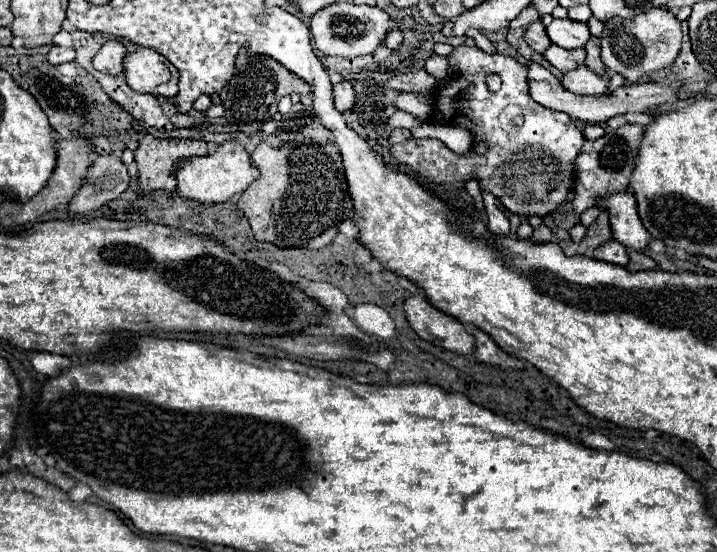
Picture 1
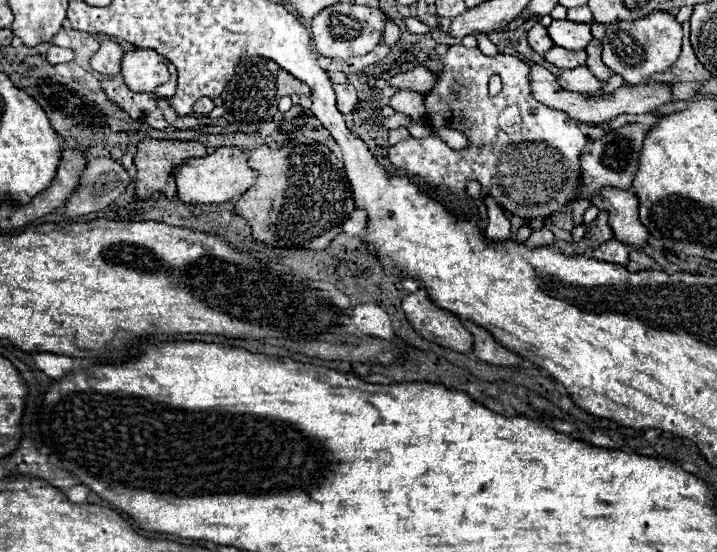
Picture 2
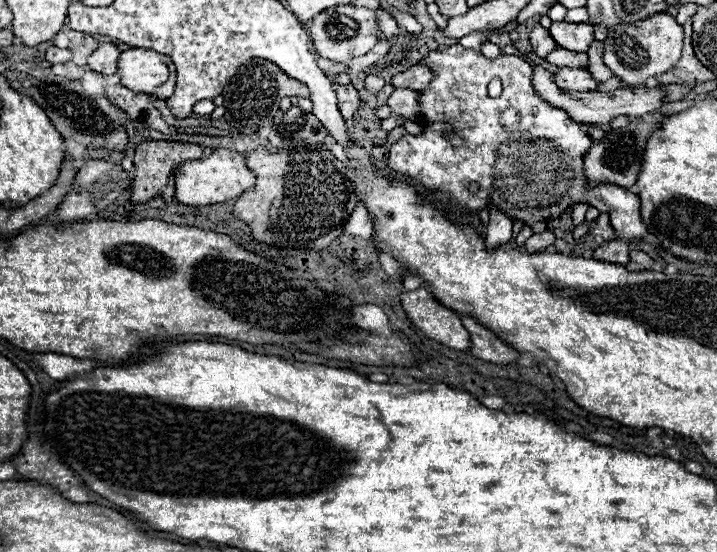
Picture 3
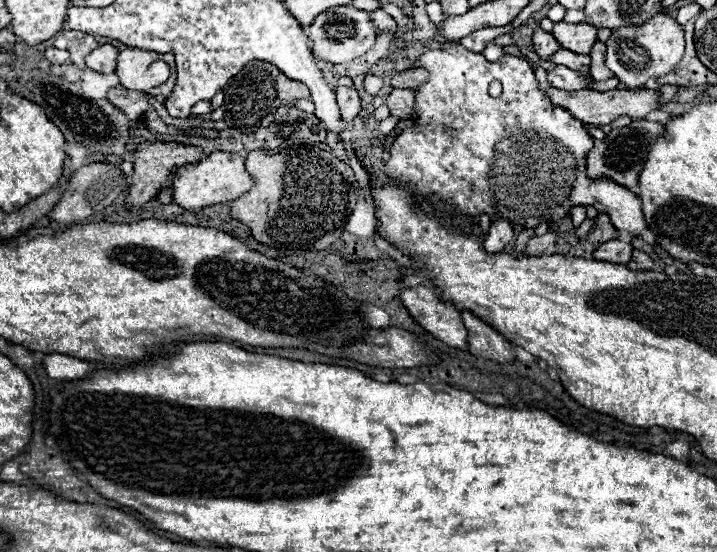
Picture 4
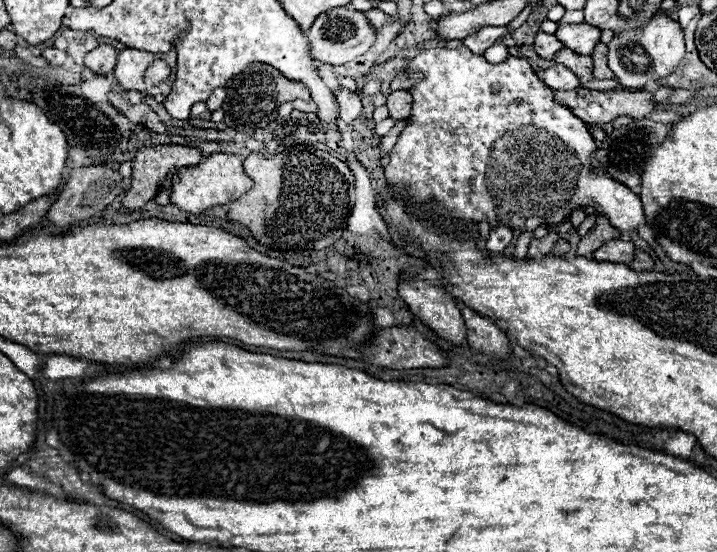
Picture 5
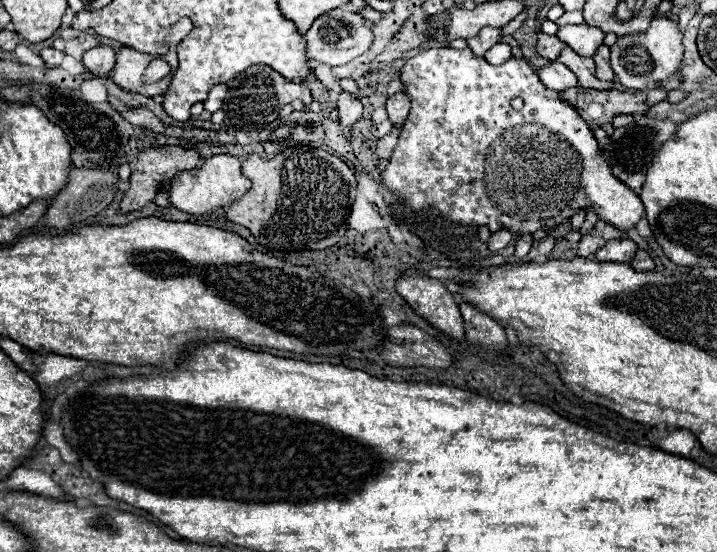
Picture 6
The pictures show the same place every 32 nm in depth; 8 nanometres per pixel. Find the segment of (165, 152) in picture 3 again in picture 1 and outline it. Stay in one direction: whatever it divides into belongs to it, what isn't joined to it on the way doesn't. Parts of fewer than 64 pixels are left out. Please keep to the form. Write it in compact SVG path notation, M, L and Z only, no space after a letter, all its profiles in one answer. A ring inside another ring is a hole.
M146 134L138 144L136 164L142 192L176 190L176 170L180 164L178 160L208 154L208 144L204 140L154 138Z

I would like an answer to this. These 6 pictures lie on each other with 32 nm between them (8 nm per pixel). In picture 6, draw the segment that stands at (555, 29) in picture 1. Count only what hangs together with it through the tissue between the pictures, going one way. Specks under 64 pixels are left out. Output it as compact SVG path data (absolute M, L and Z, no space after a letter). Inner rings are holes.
M568 24L568 26L560 26L556 36L580 56L592 58L596 54L596 48L602 44L604 32L588 24Z

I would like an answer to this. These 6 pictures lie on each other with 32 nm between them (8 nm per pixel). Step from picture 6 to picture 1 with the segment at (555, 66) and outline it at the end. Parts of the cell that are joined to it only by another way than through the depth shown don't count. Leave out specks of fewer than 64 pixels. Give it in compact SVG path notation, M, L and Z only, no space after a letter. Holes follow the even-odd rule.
M578 66L576 70L564 74L562 86L572 92L572 94L582 94L582 96L600 96L606 94L606 88L610 84L610 76L598 76L592 72L588 66Z

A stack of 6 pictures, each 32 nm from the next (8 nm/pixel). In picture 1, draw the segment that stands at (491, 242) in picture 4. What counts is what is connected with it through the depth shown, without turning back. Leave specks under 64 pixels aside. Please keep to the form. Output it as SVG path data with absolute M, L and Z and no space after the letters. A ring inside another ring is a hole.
M486 198L484 200L486 212L488 212L488 229L494 235L506 236L510 234L510 222L506 214L496 206L496 198Z

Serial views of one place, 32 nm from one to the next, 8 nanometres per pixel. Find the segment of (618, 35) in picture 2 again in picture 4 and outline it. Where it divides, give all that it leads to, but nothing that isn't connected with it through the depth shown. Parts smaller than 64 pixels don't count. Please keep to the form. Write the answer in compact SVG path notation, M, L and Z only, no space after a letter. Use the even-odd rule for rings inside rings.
M660 12L650 20L638 26L622 26L614 28L606 42L606 66L620 78L626 88L642 88L648 78L658 78L680 62L684 54L684 30L682 26L668 14Z

